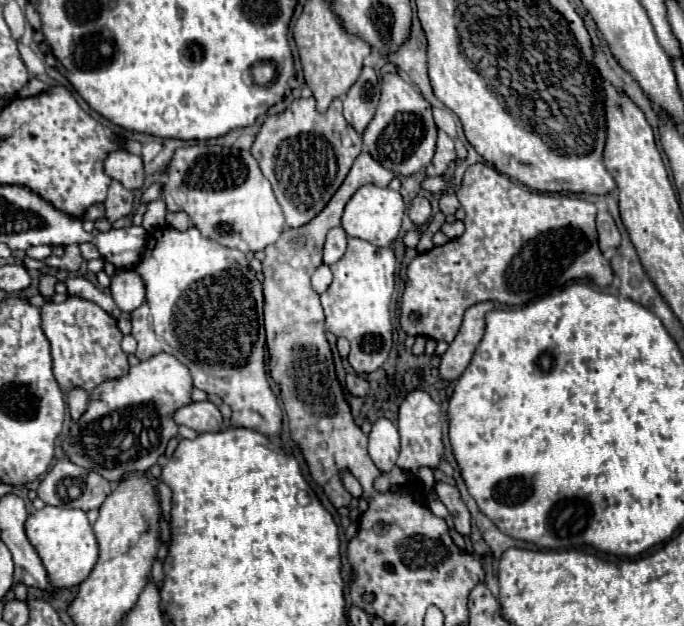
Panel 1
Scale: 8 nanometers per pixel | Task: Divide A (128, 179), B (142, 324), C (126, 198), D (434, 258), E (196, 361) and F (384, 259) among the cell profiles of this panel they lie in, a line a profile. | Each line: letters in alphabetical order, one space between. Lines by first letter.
A
B E
C
D
F

